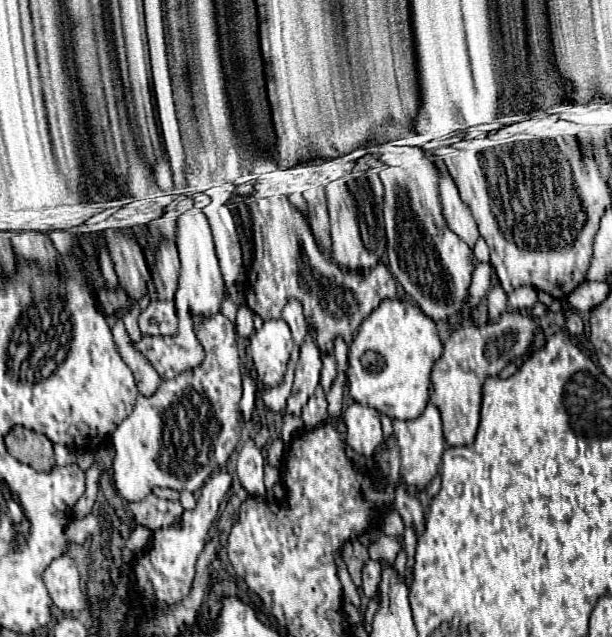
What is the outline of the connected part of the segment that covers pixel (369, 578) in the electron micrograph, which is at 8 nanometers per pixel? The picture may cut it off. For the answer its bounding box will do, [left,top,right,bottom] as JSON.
[363,562,381,598]

